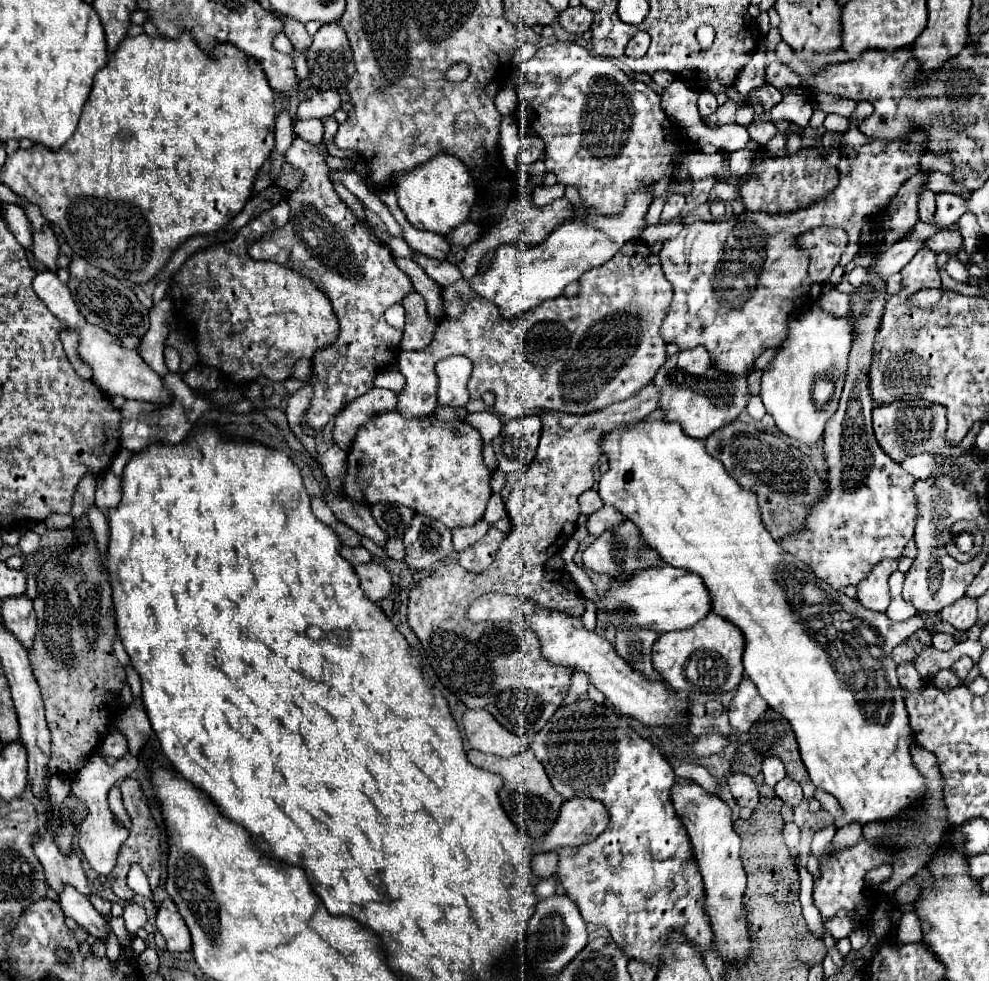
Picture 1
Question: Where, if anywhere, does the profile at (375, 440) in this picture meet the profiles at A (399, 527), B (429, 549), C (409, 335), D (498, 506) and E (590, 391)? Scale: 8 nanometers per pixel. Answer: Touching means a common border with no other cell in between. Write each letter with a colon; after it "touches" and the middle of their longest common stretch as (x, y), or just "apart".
A: touches (395, 504)
B: touches (434, 520)
C: apart
D: touches (486, 506)
E: touches (413, 416)

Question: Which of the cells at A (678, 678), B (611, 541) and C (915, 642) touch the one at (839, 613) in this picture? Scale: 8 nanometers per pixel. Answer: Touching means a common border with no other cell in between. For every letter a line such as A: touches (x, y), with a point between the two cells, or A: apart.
A: touches (740, 632)
B: touches (643, 540)
C: touches (901, 644)

